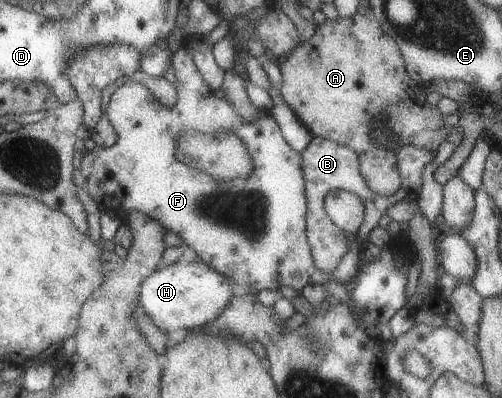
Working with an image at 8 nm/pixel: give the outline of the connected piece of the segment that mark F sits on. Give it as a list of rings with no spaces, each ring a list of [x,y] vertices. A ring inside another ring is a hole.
[[[184,44],[175,49],[172,53],[172,68],[175,76],[174,87],[176,88],[176,96],[177,102],[175,102],[175,106],[173,108],[163,108],[151,96],[151,92],[147,90],[146,86],[138,82],[126,82],[121,86],[117,87],[117,90],[111,94],[110,99],[107,103],[107,108],[105,113],[111,126],[114,128],[115,134],[117,138],[115,138],[115,142],[110,146],[95,146],[93,150],[84,150],[82,152],[82,156],[80,159],[80,174],[82,178],[85,180],[85,192],[89,195],[91,200],[95,200],[95,204],[97,206],[103,206],[103,196],[105,196],[105,200],[107,200],[107,196],[109,196],[109,206],[113,204],[119,204],[119,208],[123,208],[123,210],[129,209],[135,210],[137,213],[142,213],[146,215],[151,220],[155,220],[161,224],[161,228],[164,231],[169,231],[175,234],[175,236],[179,236],[181,238],[181,242],[185,246],[189,246],[196,256],[199,256],[200,260],[205,262],[207,266],[210,266],[212,269],[217,270],[217,272],[221,273],[229,280],[233,280],[235,284],[238,284],[245,290],[246,294],[257,295],[260,290],[275,290],[277,291],[280,286],[289,286],[289,288],[293,288],[293,290],[301,290],[303,286],[306,284],[325,284],[327,280],[337,280],[337,282],[341,282],[341,284],[347,284],[352,280],[355,280],[355,276],[359,274],[359,270],[361,270],[361,265],[364,263],[362,259],[362,247],[357,246],[355,244],[355,240],[353,240],[353,236],[355,236],[355,232],[357,232],[357,228],[361,224],[365,223],[364,220],[364,208],[363,202],[358,196],[355,196],[351,192],[347,192],[347,190],[329,190],[327,194],[325,194],[323,198],[323,209],[324,213],[327,214],[329,220],[335,224],[344,234],[349,236],[349,240],[351,240],[351,244],[349,244],[349,250],[345,252],[343,258],[339,260],[339,264],[333,269],[333,272],[325,272],[319,270],[313,262],[313,258],[311,256],[311,250],[309,248],[309,244],[306,238],[306,224],[305,224],[305,214],[307,212],[307,200],[305,200],[305,191],[303,190],[303,184],[305,180],[303,180],[303,173],[301,172],[301,153],[295,152],[293,148],[285,142],[283,136],[281,136],[281,131],[279,130],[279,126],[277,126],[277,122],[273,118],[273,115],[268,112],[259,112],[257,113],[257,118],[252,121],[244,121],[241,120],[241,116],[237,116],[237,112],[225,97],[216,98],[213,96],[213,90],[207,87],[206,82],[201,78],[199,72],[197,72],[195,63],[193,62],[193,58],[191,58],[191,52],[184,47]],[[184,130],[193,130],[193,132],[197,132],[197,134],[211,134],[213,131],[225,130],[225,132],[232,132],[241,140],[243,144],[245,144],[245,148],[247,148],[247,154],[251,156],[251,164],[253,164],[253,170],[249,172],[249,176],[241,177],[237,176],[237,178],[233,178],[233,180],[215,180],[213,176],[209,176],[207,172],[203,172],[201,170],[197,170],[197,168],[191,168],[191,166],[187,166],[183,164],[183,162],[179,162],[177,158],[175,158],[175,148],[177,148],[177,138],[179,138],[179,134]]]

